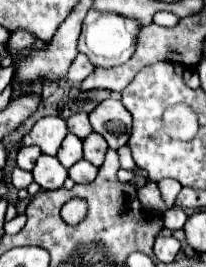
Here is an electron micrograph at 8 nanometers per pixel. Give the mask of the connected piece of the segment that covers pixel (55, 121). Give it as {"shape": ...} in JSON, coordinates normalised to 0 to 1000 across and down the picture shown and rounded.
{"shape":[[[218,434],[170,457],[141,502],[112,509],[102,547],[189,547],[209,577],[267,584],[306,517],[325,509],[325,464],[306,442],[277,434]]]}

